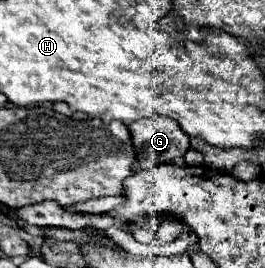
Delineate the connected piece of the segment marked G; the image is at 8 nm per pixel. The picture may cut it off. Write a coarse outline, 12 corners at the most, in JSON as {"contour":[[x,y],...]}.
{"contour":[[168,117],[130,127],[144,171],[190,149],[188,135]]}

